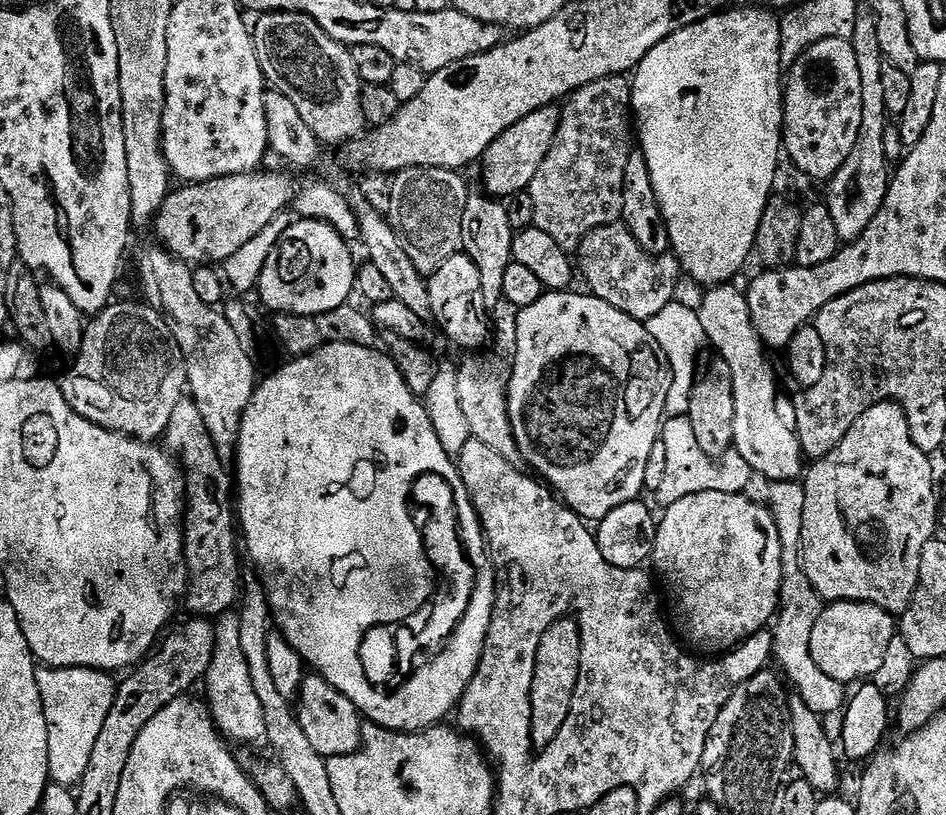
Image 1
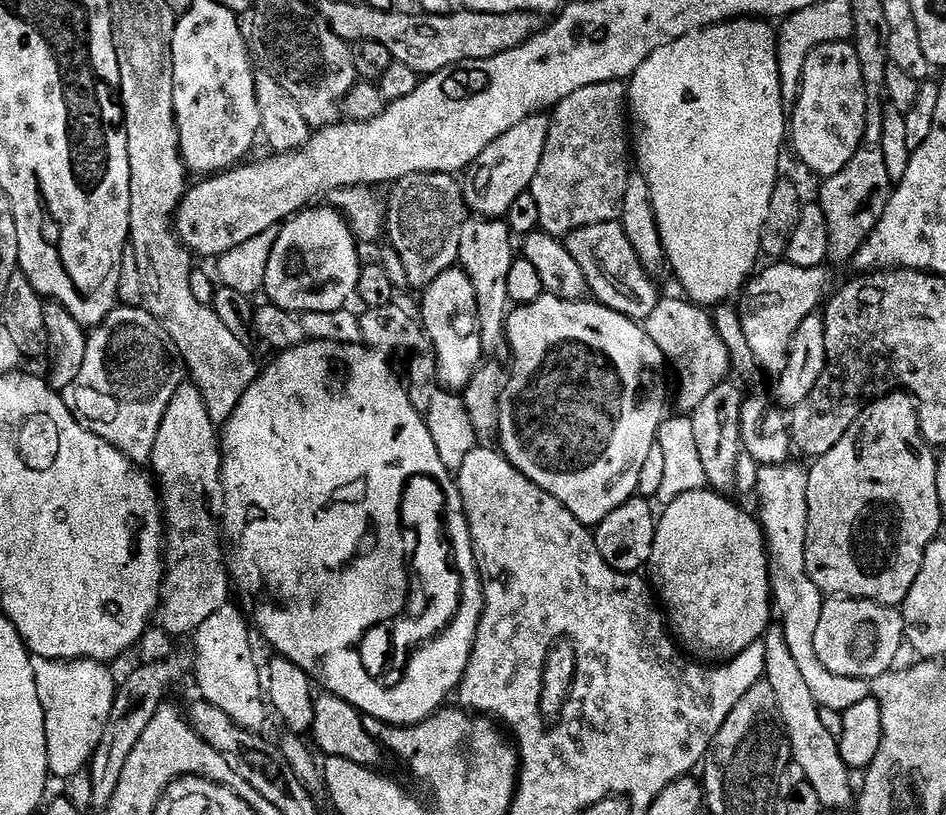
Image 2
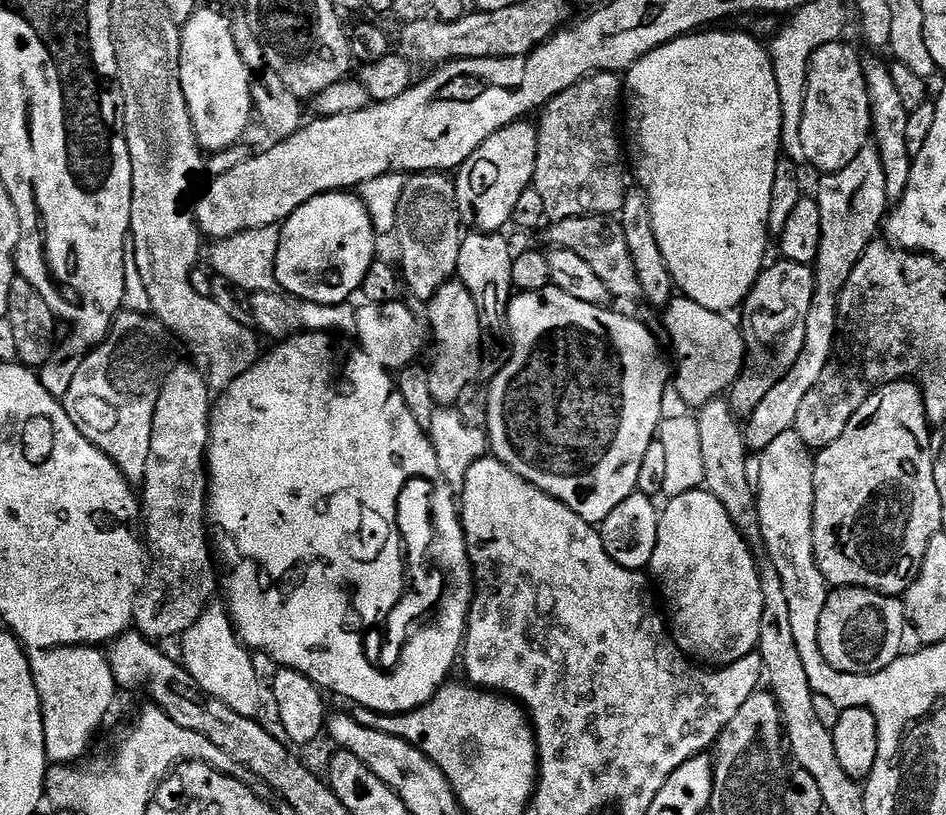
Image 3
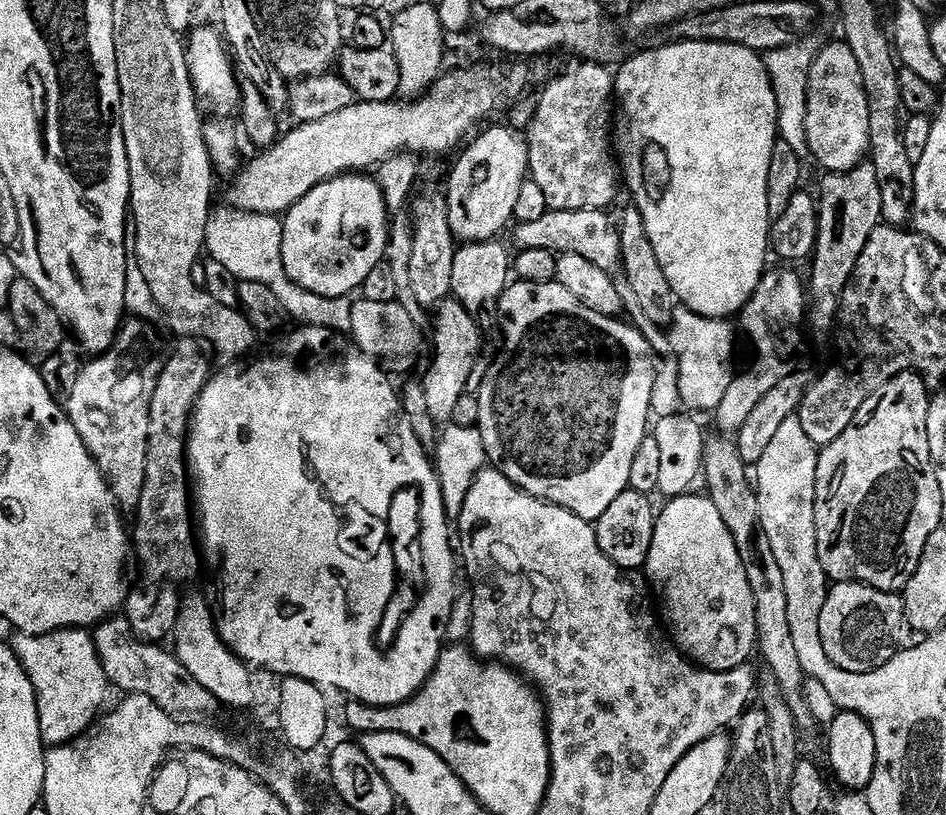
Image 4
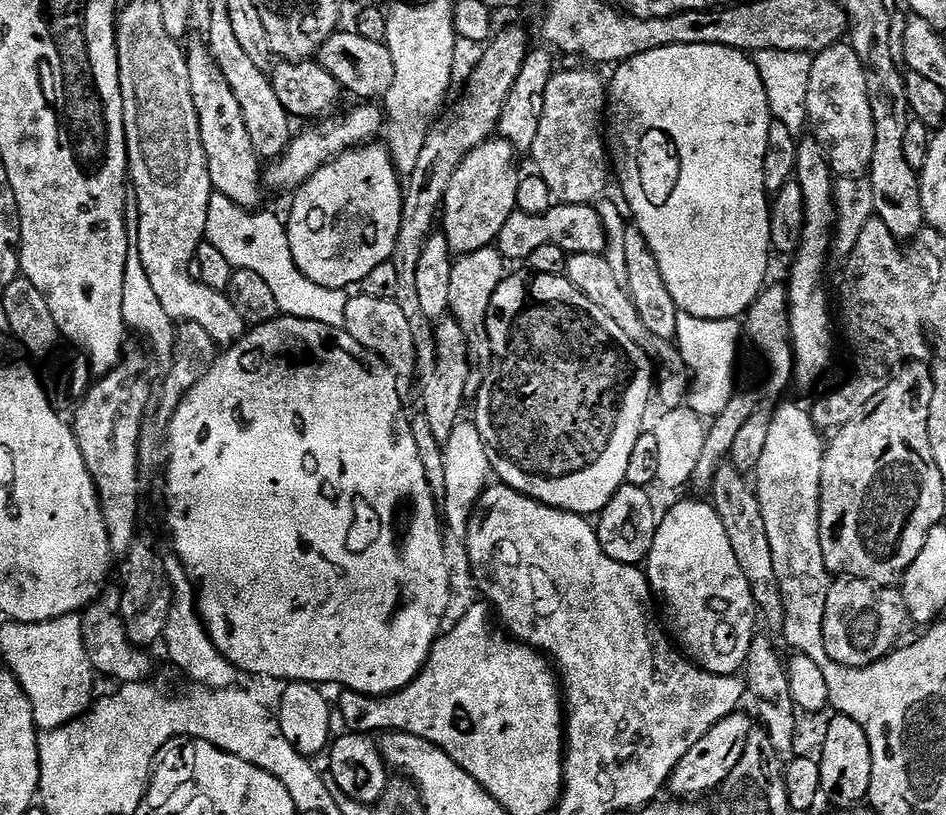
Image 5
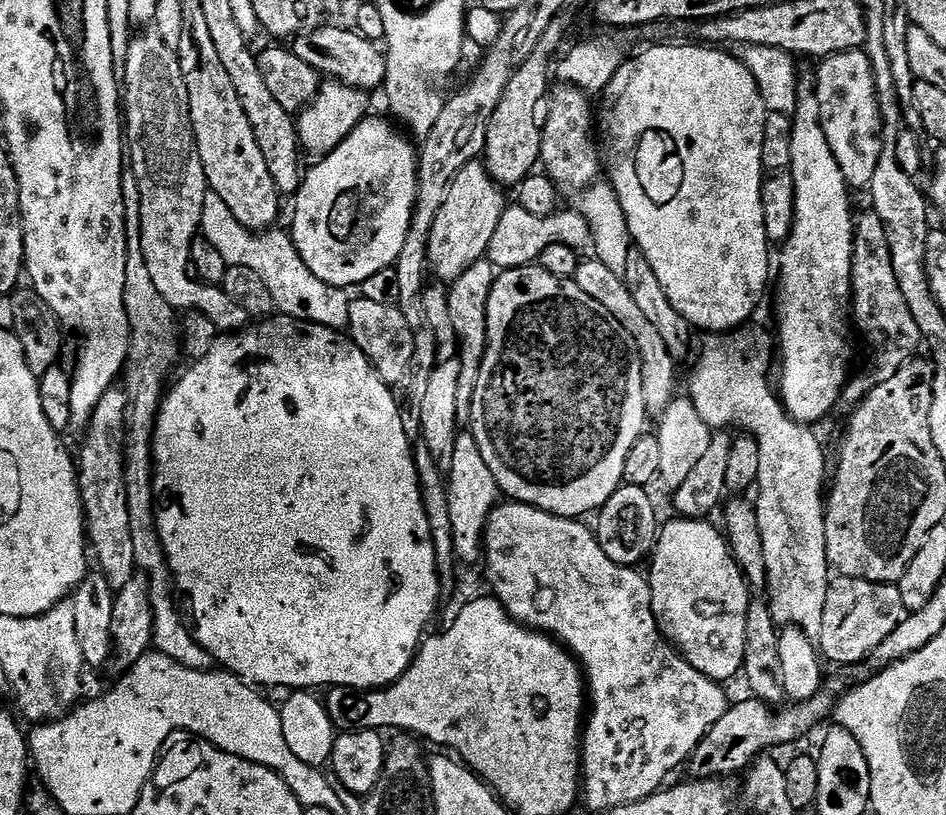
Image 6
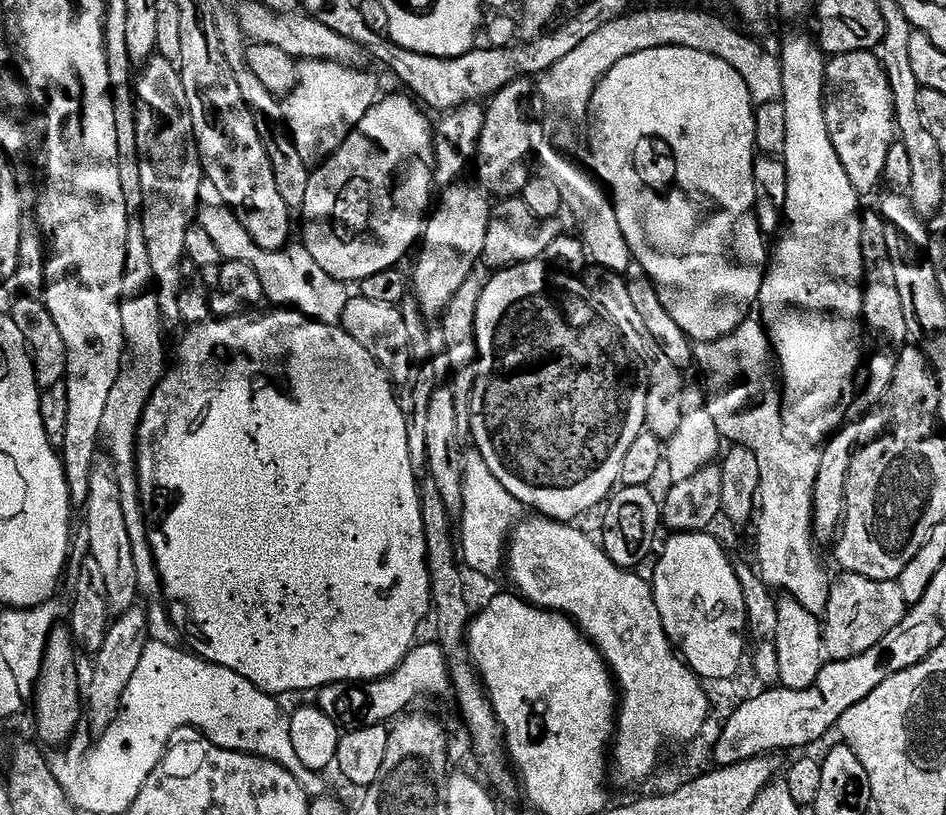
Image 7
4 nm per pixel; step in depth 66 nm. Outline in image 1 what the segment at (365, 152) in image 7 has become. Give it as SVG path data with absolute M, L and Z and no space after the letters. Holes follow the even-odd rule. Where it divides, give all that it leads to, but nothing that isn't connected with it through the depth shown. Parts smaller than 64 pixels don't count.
M303 218L295 222L289 223L276 244L274 264L280 268L305 268L312 272L312 277L265 274L260 276L256 292L274 314L315 318L349 303L348 295L353 295L356 287L358 261L348 249L351 248L349 241L340 237L326 222Z

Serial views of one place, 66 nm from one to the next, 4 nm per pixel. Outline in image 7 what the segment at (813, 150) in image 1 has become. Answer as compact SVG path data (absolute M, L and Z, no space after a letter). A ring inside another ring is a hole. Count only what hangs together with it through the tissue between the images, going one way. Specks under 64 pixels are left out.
M875 51L833 56L827 65L824 75L826 130L830 134L830 142L834 142L834 150L838 150L846 178L854 182L856 192L867 194L881 187L886 154L890 154L890 146L898 140L890 82Z

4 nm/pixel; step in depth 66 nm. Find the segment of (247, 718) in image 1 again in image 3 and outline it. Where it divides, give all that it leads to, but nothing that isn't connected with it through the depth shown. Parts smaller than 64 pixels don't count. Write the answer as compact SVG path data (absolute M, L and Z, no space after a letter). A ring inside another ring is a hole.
M209 606L189 628L185 628L179 641L184 669L218 702L226 702L230 710L243 716L255 717L260 708L260 676L256 673L253 653L240 639L227 607ZM184 640L184 641L183 641ZM184 655L184 656L183 656ZM252 655L252 656L251 656Z

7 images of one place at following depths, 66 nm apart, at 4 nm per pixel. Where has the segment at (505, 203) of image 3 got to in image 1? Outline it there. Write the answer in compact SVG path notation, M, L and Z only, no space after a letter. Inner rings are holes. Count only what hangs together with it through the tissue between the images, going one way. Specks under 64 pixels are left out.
M549 106L522 118L510 130L506 130L490 145L482 157L484 164L483 191L493 198L509 198L527 190L538 166L546 158L550 146L556 140L562 112L559 107Z

